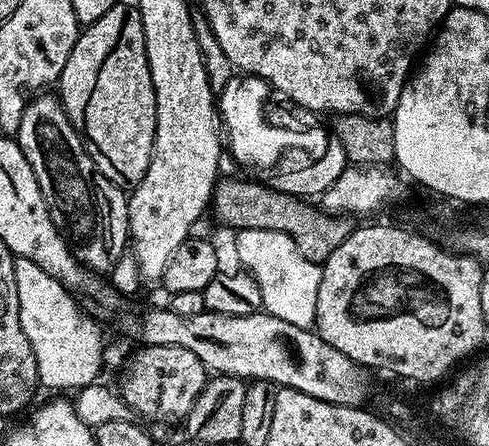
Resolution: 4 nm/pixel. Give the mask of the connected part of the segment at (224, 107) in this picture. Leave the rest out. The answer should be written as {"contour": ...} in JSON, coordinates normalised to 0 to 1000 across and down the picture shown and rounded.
{"contour":[[[481,164],[466,170],[462,191],[450,197],[444,238],[462,309],[464,303],[468,307],[470,332],[466,336],[479,363],[530,383],[546,383],[544,388],[564,383],[564,390],[579,392],[583,386],[605,386],[611,379],[630,377],[632,370],[652,361],[658,345],[665,343],[665,334],[671,332],[671,291],[667,298],[656,285],[616,289],[581,280],[577,253],[558,244],[550,217],[554,217],[554,202],[548,188],[538,177],[503,164]]]}

